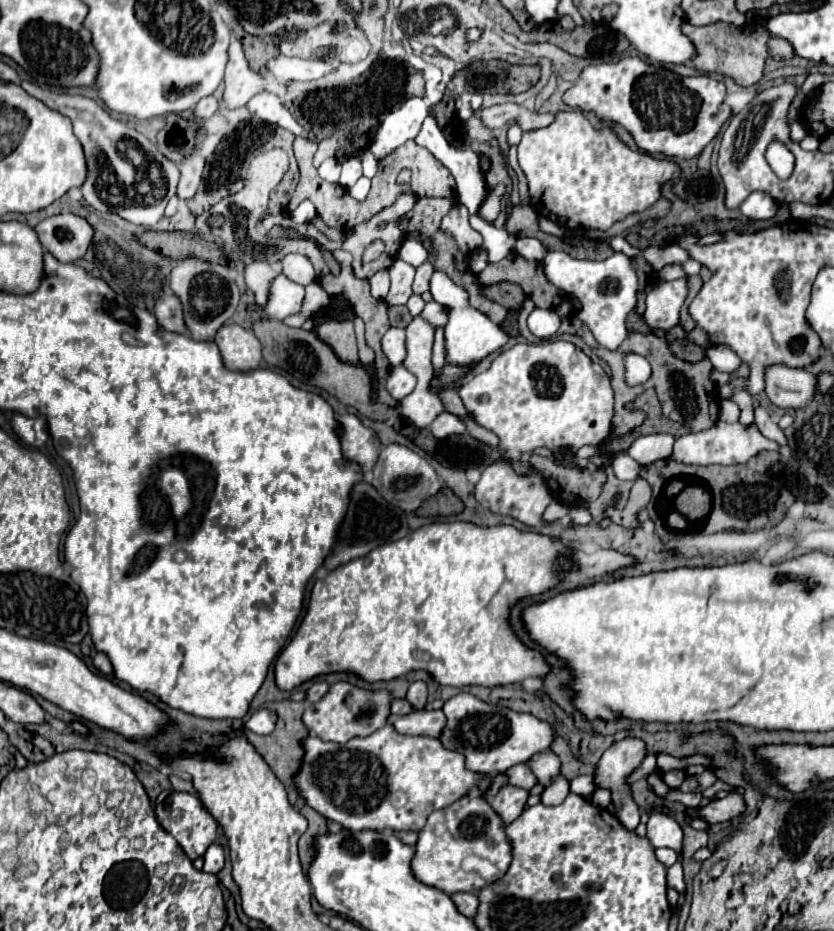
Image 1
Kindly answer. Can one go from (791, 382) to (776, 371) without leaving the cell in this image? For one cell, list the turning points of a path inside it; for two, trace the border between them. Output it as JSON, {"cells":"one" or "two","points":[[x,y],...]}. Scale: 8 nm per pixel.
{"cells":"one","points":[[784,377]]}

